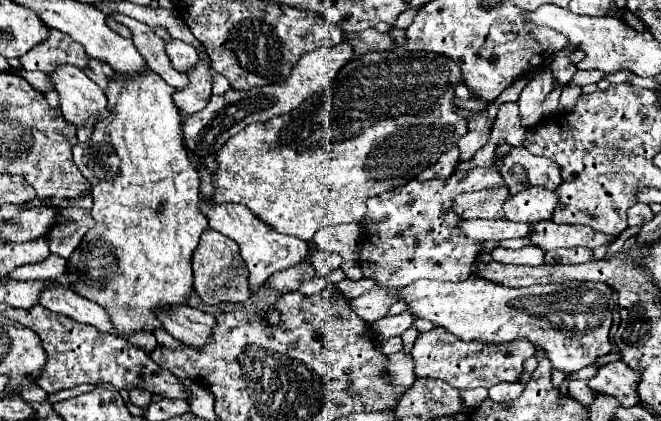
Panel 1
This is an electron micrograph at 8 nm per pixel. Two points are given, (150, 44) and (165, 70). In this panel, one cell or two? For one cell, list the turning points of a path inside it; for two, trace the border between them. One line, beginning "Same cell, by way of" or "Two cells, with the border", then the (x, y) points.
Same cell, by way of (163, 63)

